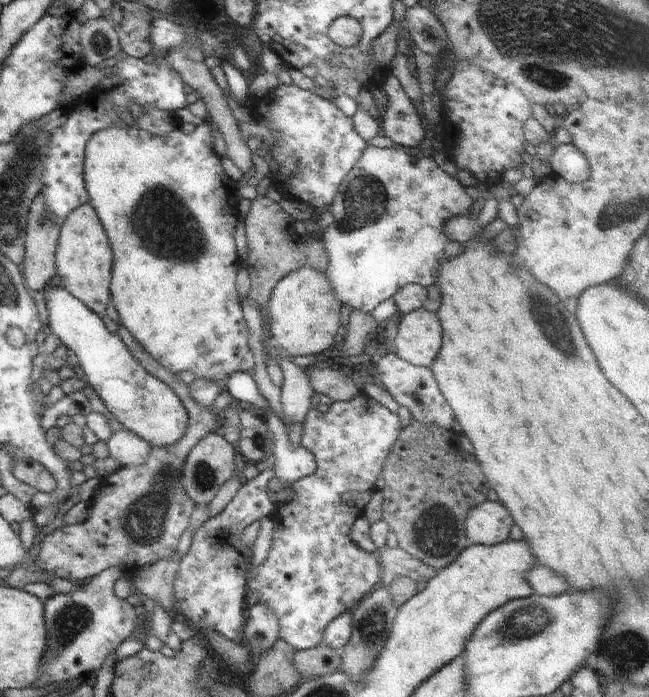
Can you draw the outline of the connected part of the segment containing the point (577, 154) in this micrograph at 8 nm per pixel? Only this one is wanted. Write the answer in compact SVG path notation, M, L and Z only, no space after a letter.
M574 143L554 147L550 160L553 175L571 183L581 183L591 177L591 168L584 153Z

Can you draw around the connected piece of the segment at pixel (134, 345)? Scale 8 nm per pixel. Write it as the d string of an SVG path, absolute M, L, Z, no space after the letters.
M120 324L116 333L122 339L130 354L142 365L142 368L145 368L146 372L149 372L152 376L164 381L176 393L176 396L182 401L184 408L187 410L188 426L185 435L177 443L166 448L151 449L151 454L144 464L130 467L120 466L116 472L101 478L93 499L88 501L90 514L86 516L86 519L80 523L66 524L65 526L56 524L51 528L48 535L40 538L43 543L42 551L40 556L34 558L35 566L38 566L42 573L47 573L50 577L66 578L71 582L92 578L100 574L103 569L114 567L123 567L124 570L132 572L160 559L169 559L175 554L178 540L188 528L190 515L195 509L195 504L190 498L187 498L180 484L182 467L190 449L198 444L203 436L212 432L212 426L221 420L220 416L211 408L198 404L191 397L188 384L180 380L178 374L164 368L157 360L154 360L124 325Z

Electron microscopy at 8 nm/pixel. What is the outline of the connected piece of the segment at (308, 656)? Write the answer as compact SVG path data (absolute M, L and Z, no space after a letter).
M320 644L295 651L293 663L303 679L314 678L338 671L341 668L341 655L332 647Z

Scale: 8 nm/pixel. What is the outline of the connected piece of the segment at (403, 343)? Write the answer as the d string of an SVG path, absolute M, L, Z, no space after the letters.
M425 309L404 314L394 339L398 356L412 365L430 367L443 339L442 327L436 313Z

